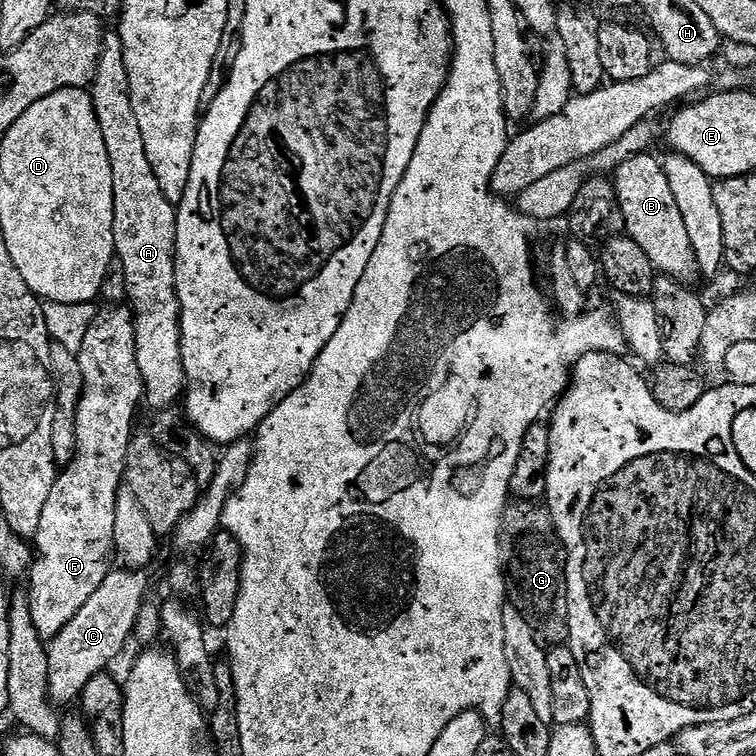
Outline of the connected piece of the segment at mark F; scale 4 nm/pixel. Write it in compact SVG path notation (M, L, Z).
M112 306L109 312L101 311L94 318L86 339L82 342L80 365L84 375L84 393L76 408L76 453L74 458L57 475L42 509L42 522L38 522L38 534L34 537L34 559L28 576L28 605L30 618L34 618L34 630L50 642L90 602L94 590L106 582L114 568L114 506L124 479L124 463L128 457L128 444L134 435L132 423L136 420L136 407L144 400L144 379L138 370L136 357L136 321L131 307Z

